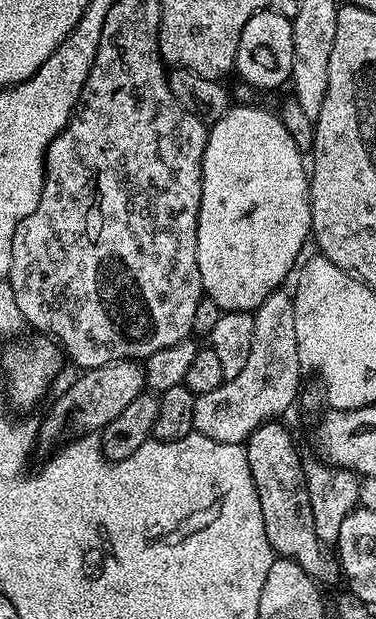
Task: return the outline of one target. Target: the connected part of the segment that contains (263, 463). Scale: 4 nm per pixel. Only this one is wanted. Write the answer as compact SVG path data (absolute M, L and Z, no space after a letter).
M269 422L259 426L249 437L244 447L248 454L248 470L252 470L252 482L256 482L256 490L260 498L260 514L264 514L264 532L268 534L268 542L272 550L283 560L296 562L304 574L308 574L319 585L339 583L340 565L337 555L332 554L327 545L322 544L316 536L313 526L312 505L308 498L308 486L302 469L302 452L294 445L294 436L282 425L282 422Z

